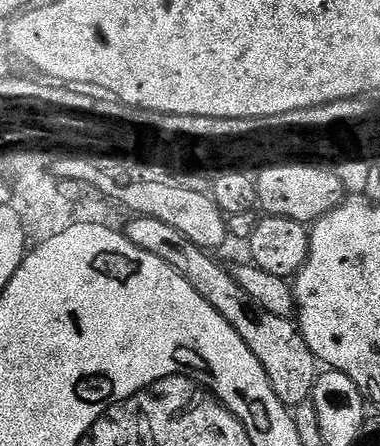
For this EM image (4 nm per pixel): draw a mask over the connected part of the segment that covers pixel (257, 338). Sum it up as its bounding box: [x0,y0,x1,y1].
[125,216,317,409]

